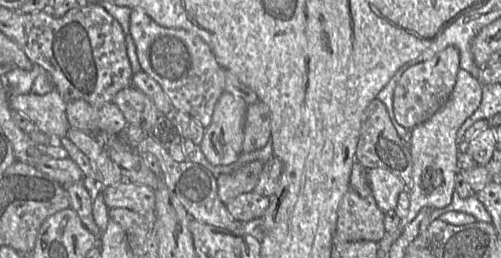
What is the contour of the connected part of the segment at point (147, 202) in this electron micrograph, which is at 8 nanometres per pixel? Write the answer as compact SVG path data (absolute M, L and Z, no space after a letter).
M122 180L101 189L105 204L111 208L127 208L139 214L155 212L154 190L145 185Z

